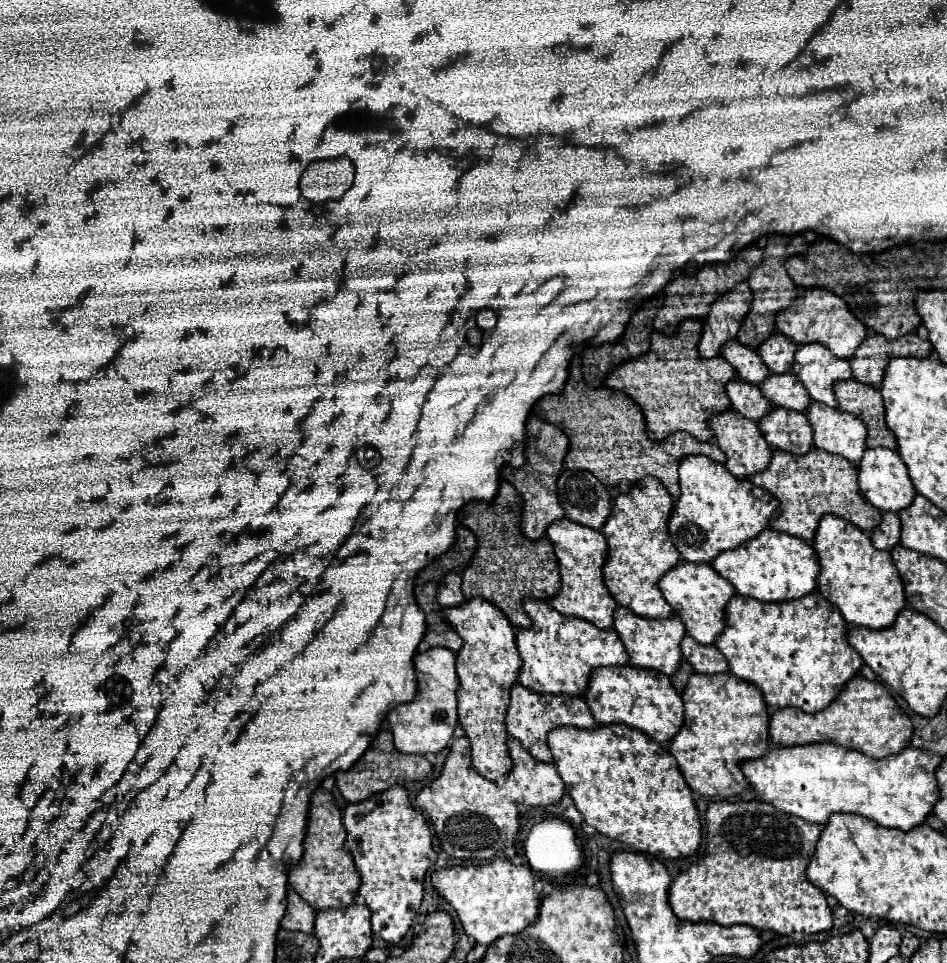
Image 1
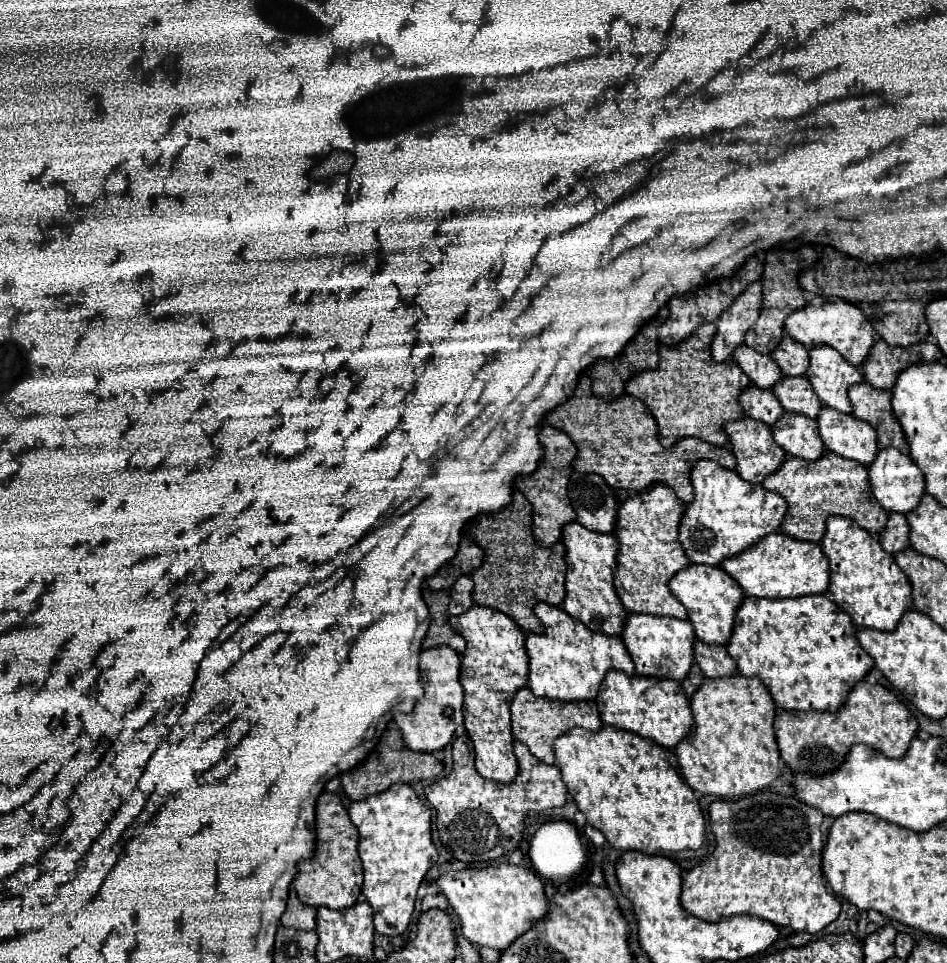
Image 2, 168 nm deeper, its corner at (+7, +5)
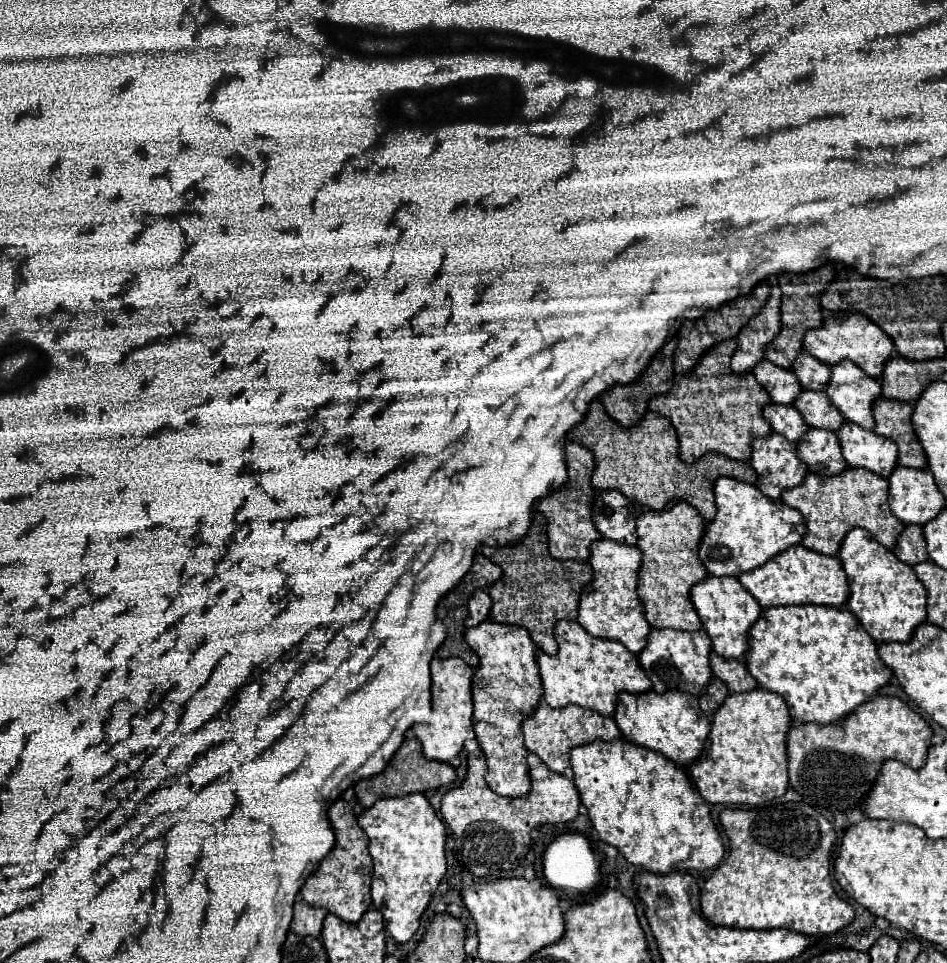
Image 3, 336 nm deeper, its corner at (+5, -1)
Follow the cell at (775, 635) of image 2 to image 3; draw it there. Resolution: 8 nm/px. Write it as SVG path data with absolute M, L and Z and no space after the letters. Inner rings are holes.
M791 605L791 607L771 607L763 609L763 615L749 631L749 653L745 657L749 673L759 681L759 687L779 693L791 711L791 717L801 723L835 723L855 707L867 703L881 687L893 677L891 669L881 661L877 653L877 643L861 627L861 623L843 607L823 607L823 605Z

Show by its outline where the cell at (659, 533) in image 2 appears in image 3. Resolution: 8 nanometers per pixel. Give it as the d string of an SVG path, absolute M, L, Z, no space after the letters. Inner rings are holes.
M679 501L663 511L649 511L639 517L639 549L643 551L643 565L639 571L639 597L645 605L645 617L655 629L699 631L703 627L691 599L691 587L703 581L709 573L699 563L699 537L703 537L705 519L695 507Z

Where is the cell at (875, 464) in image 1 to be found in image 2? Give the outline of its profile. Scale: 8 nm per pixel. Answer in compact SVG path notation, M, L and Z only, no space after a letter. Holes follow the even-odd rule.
M881 449L873 459L873 463L867 467L867 473L869 473L871 491L885 511L909 513L911 509L915 509L921 495L925 493L923 473L919 471L919 467L913 463L909 455L903 455L897 449Z

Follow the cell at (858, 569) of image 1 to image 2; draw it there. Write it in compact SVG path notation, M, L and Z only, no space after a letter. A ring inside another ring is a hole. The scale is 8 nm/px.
M831 515L827 531L821 539L825 557L829 559L829 589L827 597L853 617L857 627L871 627L879 631L893 631L905 611L911 609L911 585L905 573L895 565L893 555L885 553L879 541L853 519Z

